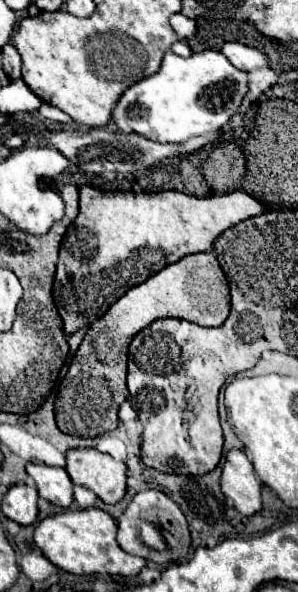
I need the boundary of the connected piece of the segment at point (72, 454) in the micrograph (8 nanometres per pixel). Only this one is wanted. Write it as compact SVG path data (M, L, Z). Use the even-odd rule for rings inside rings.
M95 447L67 451L67 467L75 485L91 489L103 503L117 503L125 495L127 465Z

